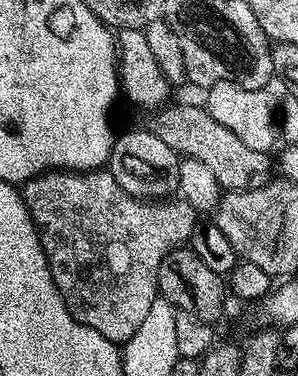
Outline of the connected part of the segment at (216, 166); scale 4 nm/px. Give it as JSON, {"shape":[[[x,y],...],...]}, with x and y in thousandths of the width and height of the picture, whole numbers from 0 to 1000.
{"shape":[[[567,274],[520,311],[523,324],[507,324],[503,340],[530,359],[530,370],[544,370],[544,380],[557,380],[557,391],[570,391],[591,410],[664,423],[664,434],[691,434],[691,447],[718,463],[718,476],[732,476],[742,505],[862,503],[903,489],[916,468],[909,460],[919,460],[916,420],[896,404],[826,391],[795,359],[732,327],[668,277]]]}

